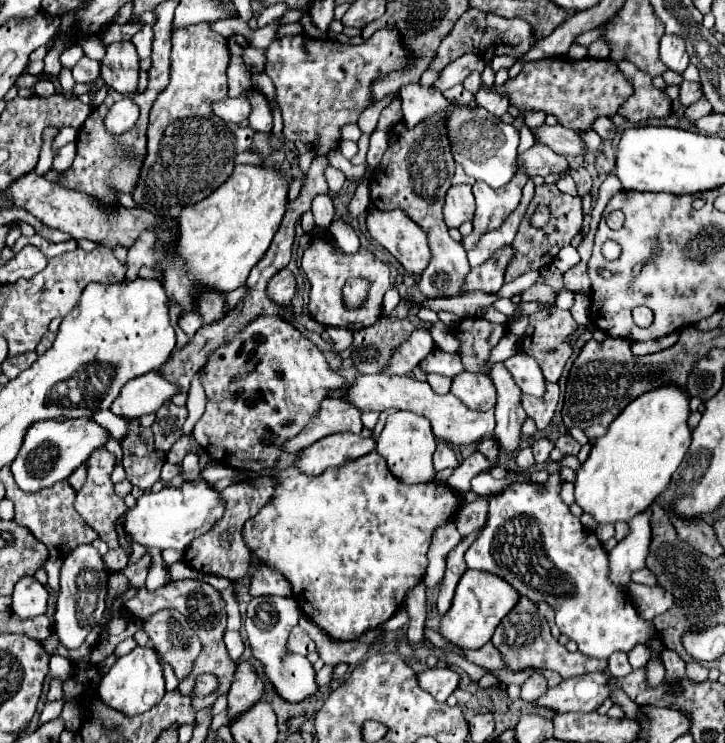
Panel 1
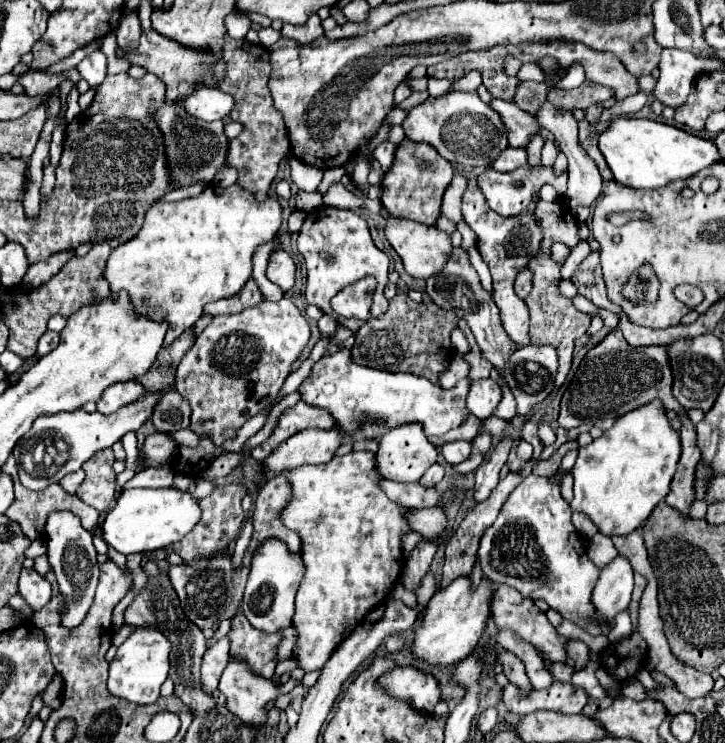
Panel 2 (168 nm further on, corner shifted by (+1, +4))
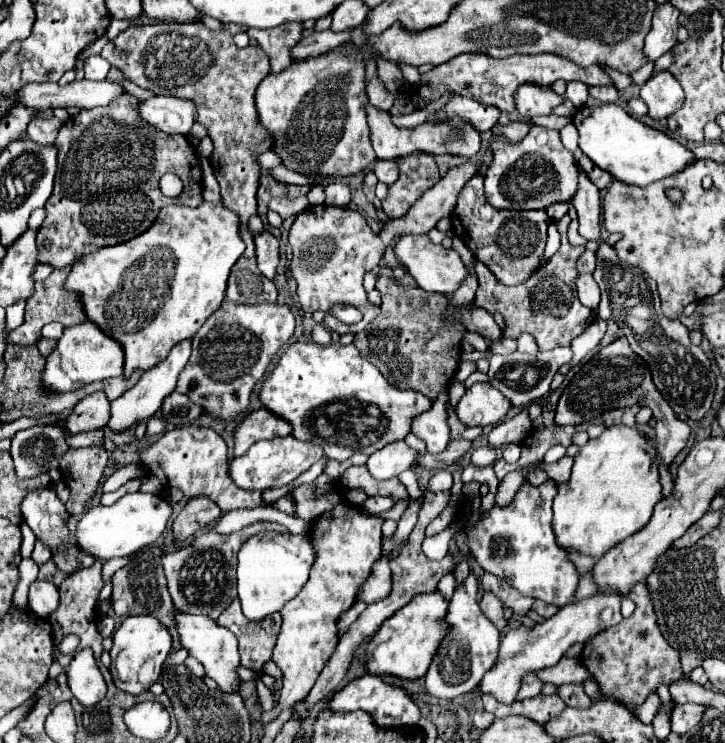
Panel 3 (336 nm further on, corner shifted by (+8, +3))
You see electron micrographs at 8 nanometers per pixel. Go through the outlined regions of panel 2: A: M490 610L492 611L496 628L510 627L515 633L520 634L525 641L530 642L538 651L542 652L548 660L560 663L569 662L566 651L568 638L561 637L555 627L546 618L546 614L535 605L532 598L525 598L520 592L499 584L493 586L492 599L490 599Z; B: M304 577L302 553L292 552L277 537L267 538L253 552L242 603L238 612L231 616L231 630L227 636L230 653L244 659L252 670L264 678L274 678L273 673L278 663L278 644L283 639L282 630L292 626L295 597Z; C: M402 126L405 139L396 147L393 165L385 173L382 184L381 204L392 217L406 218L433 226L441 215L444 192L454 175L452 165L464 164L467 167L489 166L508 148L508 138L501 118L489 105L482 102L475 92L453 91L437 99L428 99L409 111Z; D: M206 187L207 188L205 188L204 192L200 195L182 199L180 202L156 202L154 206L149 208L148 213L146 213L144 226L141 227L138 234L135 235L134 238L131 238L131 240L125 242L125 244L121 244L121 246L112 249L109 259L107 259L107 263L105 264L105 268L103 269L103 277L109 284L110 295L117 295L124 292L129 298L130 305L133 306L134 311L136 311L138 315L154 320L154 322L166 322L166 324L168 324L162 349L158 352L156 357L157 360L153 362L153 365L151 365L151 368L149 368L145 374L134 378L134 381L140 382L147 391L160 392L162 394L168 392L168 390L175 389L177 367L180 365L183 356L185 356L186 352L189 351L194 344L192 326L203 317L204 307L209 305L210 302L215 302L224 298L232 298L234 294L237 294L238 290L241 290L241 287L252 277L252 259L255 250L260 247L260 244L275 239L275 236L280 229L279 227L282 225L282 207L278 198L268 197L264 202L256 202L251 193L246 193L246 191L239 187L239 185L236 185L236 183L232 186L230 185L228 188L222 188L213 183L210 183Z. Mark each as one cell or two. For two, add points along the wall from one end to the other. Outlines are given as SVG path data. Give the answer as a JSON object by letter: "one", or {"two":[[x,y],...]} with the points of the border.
{"A":"one","B":{"two":[[239,609],[255,627],[268,633],[278,629],[281,631]]},"C":{"two":[[406,138],[411,141],[425,142],[452,164]]},"D":{"two":[[191,329],[186,330],[171,344],[162,348]]}}

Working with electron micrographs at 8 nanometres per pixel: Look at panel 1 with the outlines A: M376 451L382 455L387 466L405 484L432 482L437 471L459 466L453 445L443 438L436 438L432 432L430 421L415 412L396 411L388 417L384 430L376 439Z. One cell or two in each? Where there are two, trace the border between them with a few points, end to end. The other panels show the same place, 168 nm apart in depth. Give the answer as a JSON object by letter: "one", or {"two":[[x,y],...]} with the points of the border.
{"A":{"two":[[437,439],[432,455],[432,465],[436,471]]}}

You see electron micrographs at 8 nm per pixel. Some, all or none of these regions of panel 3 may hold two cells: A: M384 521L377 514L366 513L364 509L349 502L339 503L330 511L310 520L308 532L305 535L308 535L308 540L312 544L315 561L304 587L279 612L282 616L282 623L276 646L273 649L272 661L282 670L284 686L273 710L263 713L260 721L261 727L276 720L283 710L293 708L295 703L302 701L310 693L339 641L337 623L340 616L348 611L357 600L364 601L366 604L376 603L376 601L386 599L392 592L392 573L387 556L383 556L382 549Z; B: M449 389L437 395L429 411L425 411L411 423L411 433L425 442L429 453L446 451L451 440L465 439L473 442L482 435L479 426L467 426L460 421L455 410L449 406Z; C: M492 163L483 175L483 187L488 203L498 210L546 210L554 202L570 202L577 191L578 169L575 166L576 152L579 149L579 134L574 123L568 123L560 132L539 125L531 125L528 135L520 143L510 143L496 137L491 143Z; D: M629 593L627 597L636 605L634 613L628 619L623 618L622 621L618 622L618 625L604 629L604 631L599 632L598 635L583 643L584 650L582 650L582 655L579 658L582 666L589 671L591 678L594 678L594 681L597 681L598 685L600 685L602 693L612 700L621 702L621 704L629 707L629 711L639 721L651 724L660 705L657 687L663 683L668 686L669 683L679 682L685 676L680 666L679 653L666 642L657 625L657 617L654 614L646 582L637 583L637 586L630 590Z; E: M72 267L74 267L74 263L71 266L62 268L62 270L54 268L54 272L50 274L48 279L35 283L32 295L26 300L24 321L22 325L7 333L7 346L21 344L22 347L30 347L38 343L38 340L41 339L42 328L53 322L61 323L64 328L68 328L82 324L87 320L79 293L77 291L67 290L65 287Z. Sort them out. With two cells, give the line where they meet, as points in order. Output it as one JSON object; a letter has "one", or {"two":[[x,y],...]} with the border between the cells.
{"A":{"two":[[382,555],[372,566],[371,571],[359,588],[358,599]]},"B":{"two":[[448,405],[446,407],[446,422],[449,425],[451,439]]},"C":{"two":[[559,132],[559,140],[575,154]]},"D":{"two":[[656,690],[637,706],[629,707]]},"E":"one"}

